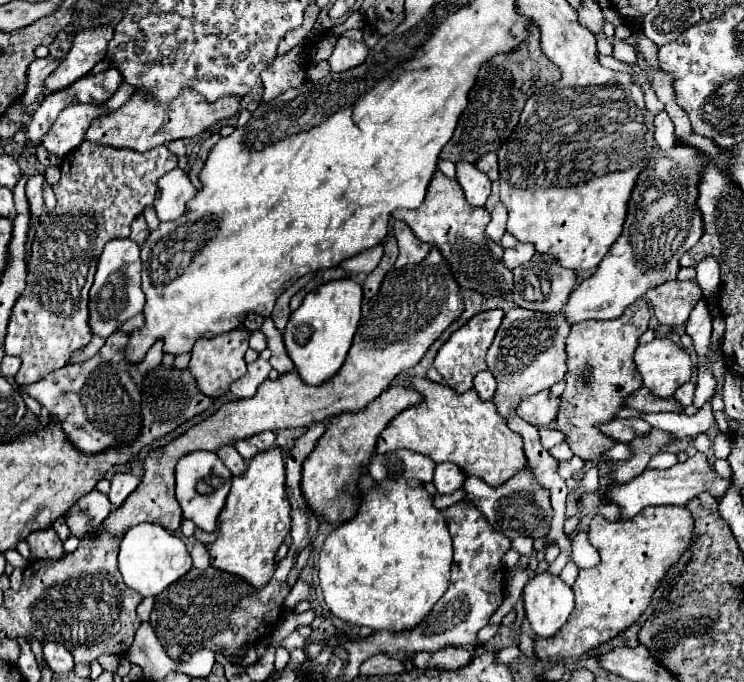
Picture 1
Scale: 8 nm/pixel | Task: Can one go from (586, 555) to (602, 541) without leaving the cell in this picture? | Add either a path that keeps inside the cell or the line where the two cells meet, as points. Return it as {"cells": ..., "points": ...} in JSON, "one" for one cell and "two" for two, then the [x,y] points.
{"cells":"two","points":[[579,569],[593,568],[594,566],[598,566],[601,560],[598,551],[592,546],[592,544],[590,544],[587,530]]}

